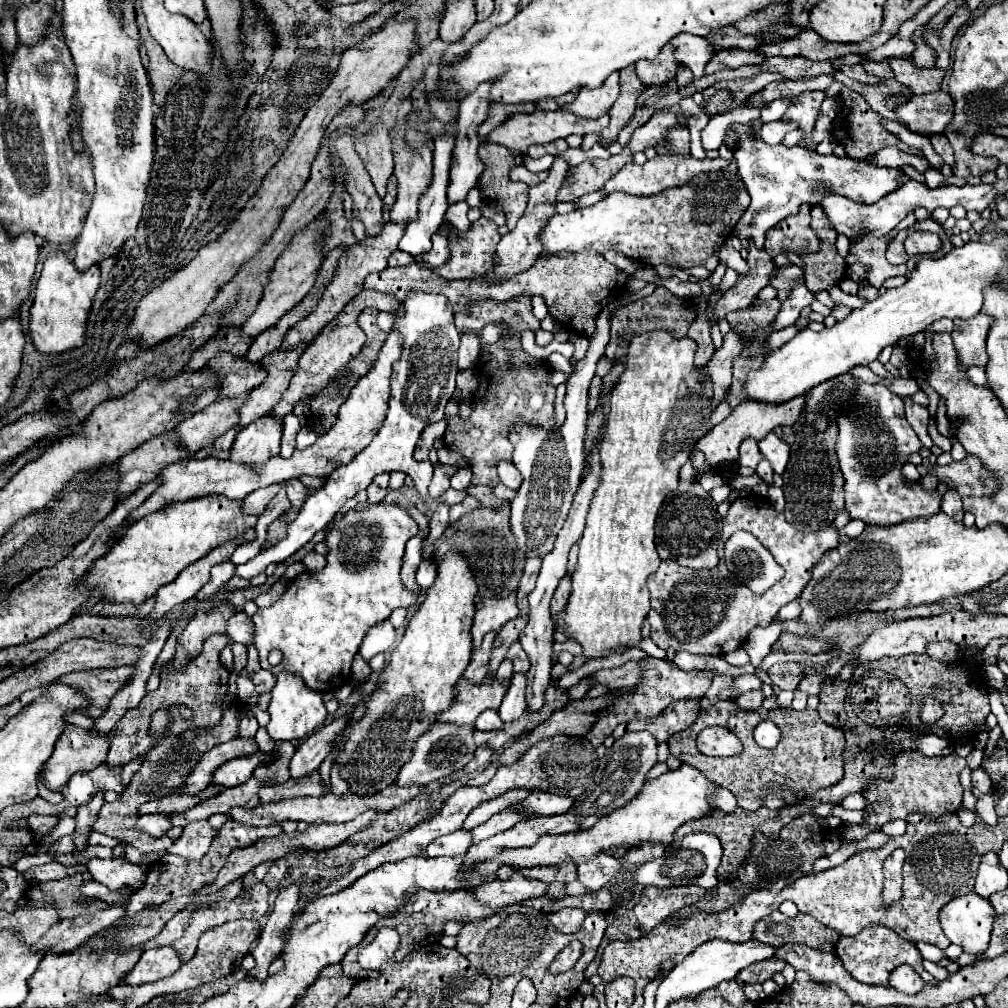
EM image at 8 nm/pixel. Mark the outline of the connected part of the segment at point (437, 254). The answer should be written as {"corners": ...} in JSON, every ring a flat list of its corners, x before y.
{"corners":[[438,232,432,236,432,250,422,254,422,256,416,256,416,260,426,260,430,266,438,266,438,264,444,264,448,260,448,240,444,236,440,236]]}

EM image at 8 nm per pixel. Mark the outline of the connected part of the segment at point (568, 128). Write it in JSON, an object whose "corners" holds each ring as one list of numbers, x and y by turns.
{"corners":[[536,110,532,114,514,114,512,118,508,118,500,128,490,132,488,142,498,142,502,146,508,146,510,150,526,154,526,148,532,144,548,144,548,142,554,142,558,138,566,138,570,134,580,134,580,136,592,134,592,132,600,134,608,126,608,122,610,122,608,112,596,120,588,120,588,118,580,118,580,116,566,112,566,110,554,110,554,112]]}

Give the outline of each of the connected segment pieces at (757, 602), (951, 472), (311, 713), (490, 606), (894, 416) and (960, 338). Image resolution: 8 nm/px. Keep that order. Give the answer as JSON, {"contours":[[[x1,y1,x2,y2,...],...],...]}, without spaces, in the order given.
{"contours":[[[754,494,734,500,722,524,724,528,720,544,724,544,728,536,732,536,736,530,748,530,762,542,764,548,770,550,770,554,786,570,786,574,778,584,758,596,748,590,746,584,728,578,728,566,724,556,720,556,720,564,712,570,690,570,674,560,662,560,660,568,648,578,652,608,646,616,652,626,650,638,662,650,672,648,676,652,686,650,692,654,724,656,740,648,752,628,768,626,782,606,800,596,802,588,810,580,814,562,820,560,826,550,836,548,840,540,840,530,836,526,814,532,798,530,796,526,788,524,784,512,778,512,770,500]],[[966,456,962,462,950,462,946,466,932,466,930,472,960,496,990,496,996,492,998,480,982,468,976,456]],[[280,672,276,676,276,684,274,684,270,696,272,696,270,706,268,706,270,722,268,722,266,730,272,736,272,740,300,740,300,738,312,734,318,726,322,726,328,716,322,694,304,686,304,680,300,676]],[[512,590,506,598,482,598,476,604,476,616,472,626,474,648,482,642,486,632,498,632,506,622,518,616,516,606,516,590]],[[866,386,866,390,858,390,854,396,852,408,838,418,840,436,836,442,836,454,840,460,840,470,844,474,844,490,846,490,846,510,850,518,858,518,866,524,878,526,892,526,914,518,930,518,940,512,940,494,936,490,926,492,922,486,906,486,906,478,900,474,902,464,906,462,908,454,918,452,922,448,914,428,906,422,904,416,904,402,900,396,892,394,890,390,870,390,874,386]],[[976,314,974,318,954,320,954,330,952,330,952,340,958,350,960,364,964,368,976,364,976,366,986,366,988,354,986,354,986,336,992,326,992,318,986,314]]]}

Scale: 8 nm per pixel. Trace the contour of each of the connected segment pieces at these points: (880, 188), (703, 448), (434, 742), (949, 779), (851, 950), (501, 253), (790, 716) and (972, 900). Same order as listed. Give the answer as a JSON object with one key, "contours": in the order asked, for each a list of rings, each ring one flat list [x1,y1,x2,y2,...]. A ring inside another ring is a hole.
{"contours":[[[732,124,728,128,728,134,736,136,734,158,738,164,740,178,746,184,746,190,752,198,746,214,734,226,734,234,738,238,752,238,758,248,764,246,764,234,772,226,776,226,776,222,784,220,790,214,796,214,802,204,820,204,826,192,836,192,856,202,874,204,882,196,898,188,896,178,900,176,900,170,870,166,866,158,852,160,848,156,838,158,834,154,822,156,802,146,770,146,760,136,754,136,752,124]],[[804,396,800,398,792,398,792,402,784,402,784,406,772,406,772,404,764,404,764,402,740,402,740,406,736,406,732,410,732,414,722,420,720,424,716,424,712,428,712,432,708,432,704,438,700,438,694,446,694,452,702,452,706,458,706,470,710,470,712,466,720,466,722,462,732,462,738,458,738,446,744,438,756,438,762,440,768,432,772,432,776,426,786,426,786,424,794,424,800,416,800,410,804,406]],[[432,724,424,734,418,736,418,740,414,742,412,748,412,756,408,760,408,764,404,764,398,772,396,778,396,786,428,786,434,780,446,778,452,772,464,768,472,756,474,756,474,738,472,738,474,728,470,726,454,726,454,724]],[[902,752,896,760,892,760,894,778,872,780,862,796,866,798,864,822,860,824,842,824,840,828,840,844,850,844,866,838,870,832,878,832,886,822,896,818,908,818,908,814,924,814,932,818,942,818,944,814,958,812,962,804,962,784,960,772,966,768,966,760,958,754,950,754,946,758,926,758,916,752]],[[866,926,860,934,856,934,856,936,852,936,852,938,840,936,838,942,836,942,836,946,834,946,834,952,836,952,836,956,842,960,844,968,846,968,856,980,860,980,860,982,864,982,864,984,884,984,884,986,886,986,886,984,888,984,888,974,890,974,896,966,900,966,900,964,910,964,910,966,914,966,914,968,920,972,920,976,925,983,930,982,930,984,936,984,937,982,937,980,922,967,920,950,918,950,912,942,900,938,894,930,888,930,888,928,884,928,884,926]],[[558,158,554,160,550,172,548,172,548,178,536,186,530,188,530,200,528,200,528,206,526,206,526,212,524,216,518,220,516,228,510,230,506,236,502,236,502,240,498,242,496,246,496,264,492,264,492,268,488,270,488,274,484,274,482,278,486,282,496,282,500,278,512,278,524,270,528,270,528,266,532,266,532,262,536,262,536,258,542,254,542,248,540,248,540,240,538,240,538,232,540,228,546,224,546,220,556,214,556,210,552,208,552,204,556,202,556,194,564,182,564,174,568,170,568,164,566,160]],[[720,700,714,706,702,710,692,726,672,734,668,740,668,748,684,764,698,768,702,774,712,778,716,784,728,788,736,796,738,804,744,810,758,810,760,806,778,810,784,806,798,804,806,796,814,794,816,790,822,790,822,788,828,788,828,786,840,782,840,778,844,774,844,762,842,762,844,732,828,726,824,720,820,720,818,712,812,708,806,708,806,710,758,708,758,710,750,712,750,710,742,710,732,700],[760,720,772,720,782,730,778,748,766,750,754,742,752,730,754,730,754,724,758,724],[706,722,722,724,722,726,730,728,742,740,744,752,740,756,730,756,730,758,700,754,696,750,696,736,704,728,702,724,706,724]],[[970,892,952,898,952,902,940,910,940,924,952,944,962,946,964,952,970,954,982,954,990,942,994,916,992,904,976,892]]]}

